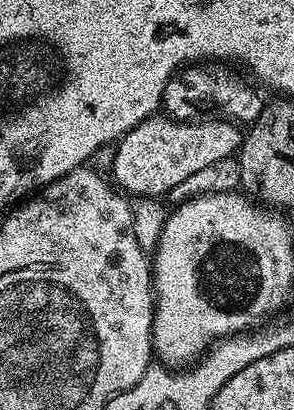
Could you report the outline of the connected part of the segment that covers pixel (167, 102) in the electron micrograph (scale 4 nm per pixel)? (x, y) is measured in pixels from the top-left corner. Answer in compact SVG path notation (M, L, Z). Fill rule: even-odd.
M187 64L170 79L166 85L162 97L161 109L175 122L192 122L201 119L203 116L213 116L218 120L225 120L235 124L253 124L260 116L264 105L264 98L261 98L252 87L246 82L241 82L233 74L231 67L226 64Z

